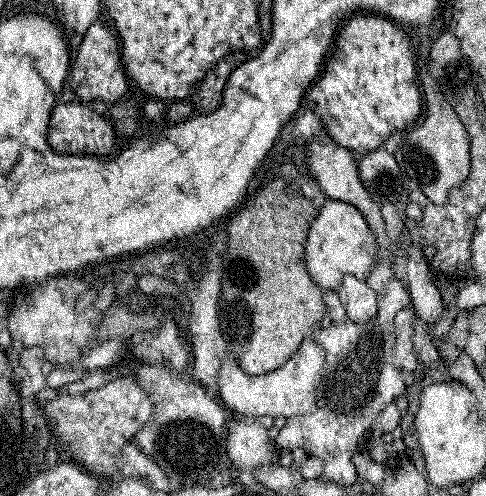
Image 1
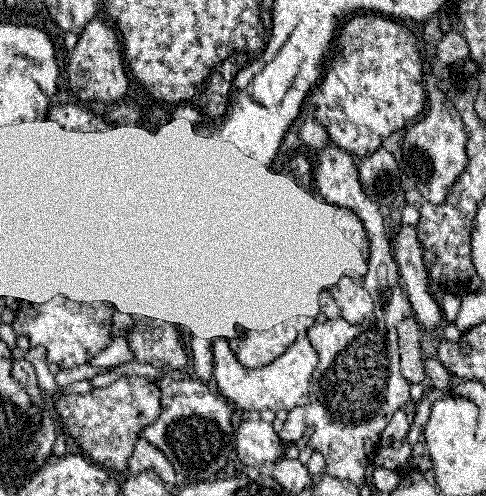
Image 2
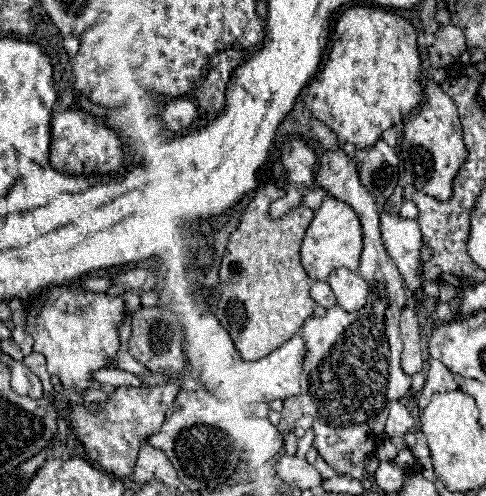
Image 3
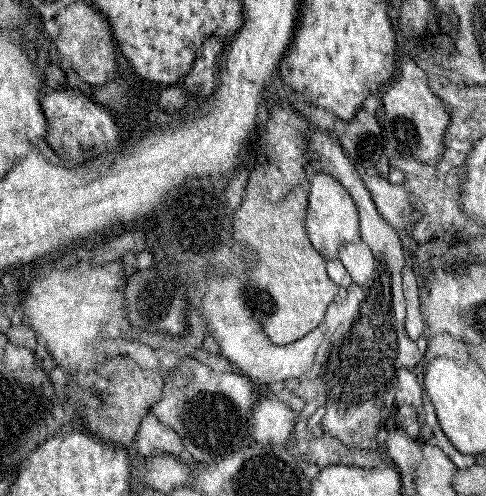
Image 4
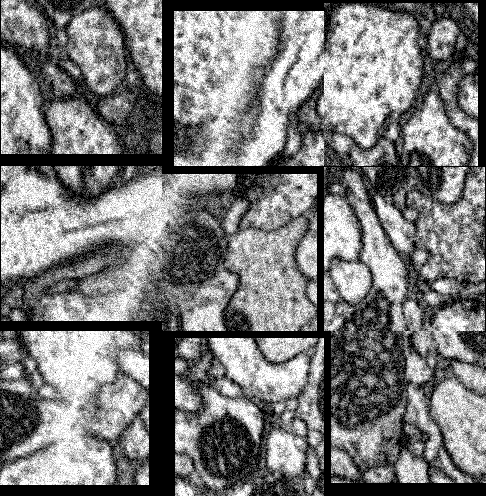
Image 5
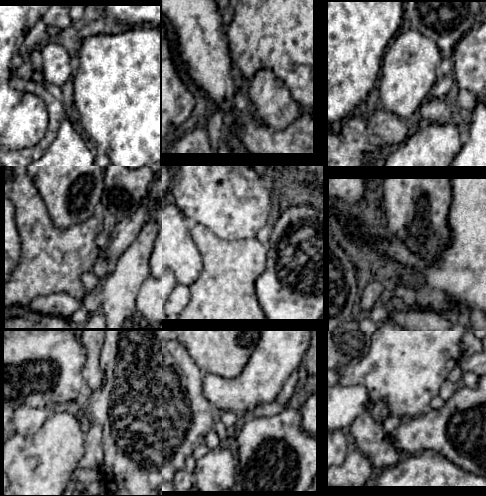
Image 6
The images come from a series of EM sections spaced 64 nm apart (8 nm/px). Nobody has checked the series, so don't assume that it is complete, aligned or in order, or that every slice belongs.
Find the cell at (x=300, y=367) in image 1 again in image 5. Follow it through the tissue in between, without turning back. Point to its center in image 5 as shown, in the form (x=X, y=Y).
(x=187, y=257)

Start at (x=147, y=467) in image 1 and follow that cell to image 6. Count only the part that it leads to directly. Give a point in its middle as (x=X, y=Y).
(x=355, y=470)

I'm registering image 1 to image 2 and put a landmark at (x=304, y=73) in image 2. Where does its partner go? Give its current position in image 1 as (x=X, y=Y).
(x=304, y=70)

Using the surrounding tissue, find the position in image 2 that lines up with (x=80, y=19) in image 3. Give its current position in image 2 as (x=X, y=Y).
(x=77, y=12)

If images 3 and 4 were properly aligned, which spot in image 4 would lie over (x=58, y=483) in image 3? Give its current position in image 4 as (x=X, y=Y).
(x=59, y=461)

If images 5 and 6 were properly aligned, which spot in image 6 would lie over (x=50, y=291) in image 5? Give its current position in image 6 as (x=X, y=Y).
(x=452, y=326)

